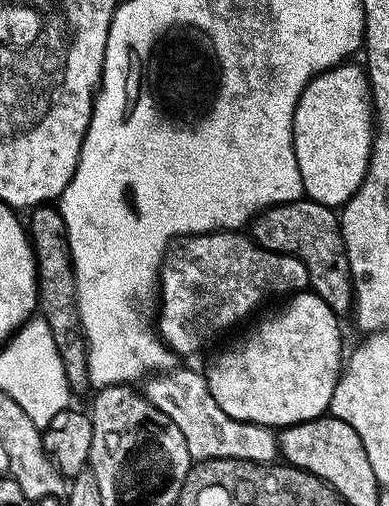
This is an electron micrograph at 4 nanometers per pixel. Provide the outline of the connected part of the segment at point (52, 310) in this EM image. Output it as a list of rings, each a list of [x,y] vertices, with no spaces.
[[[42,206],[32,209],[30,220],[27,220],[27,231],[33,242],[33,253],[37,255],[37,307],[40,319],[51,326],[51,334],[55,337],[55,346],[59,350],[59,358],[63,358],[63,370],[67,374],[67,382],[74,393],[90,391],[89,387],[89,343],[85,341],[83,318],[79,314],[77,301],[77,275],[73,269],[73,255],[69,249],[67,226],[63,222],[60,211],[53,206]]]

